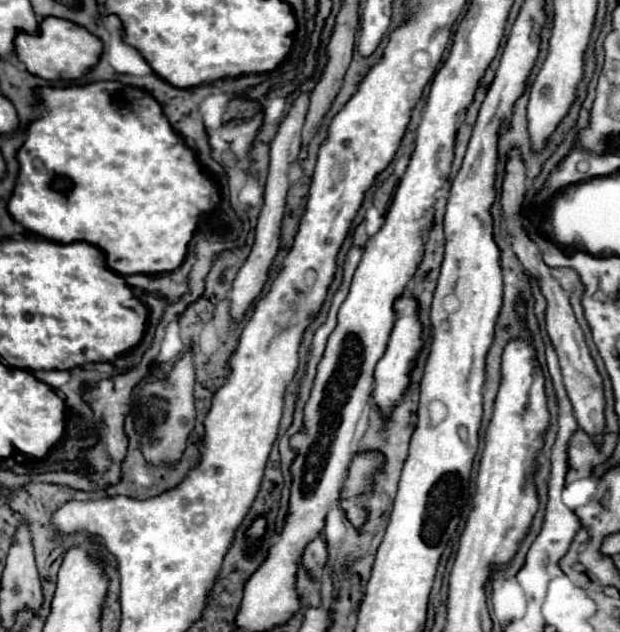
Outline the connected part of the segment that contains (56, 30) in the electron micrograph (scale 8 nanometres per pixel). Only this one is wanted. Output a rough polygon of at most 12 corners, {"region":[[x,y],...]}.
{"region":[[72,21],[18,33],[16,55],[32,75],[74,81],[104,43]]}

